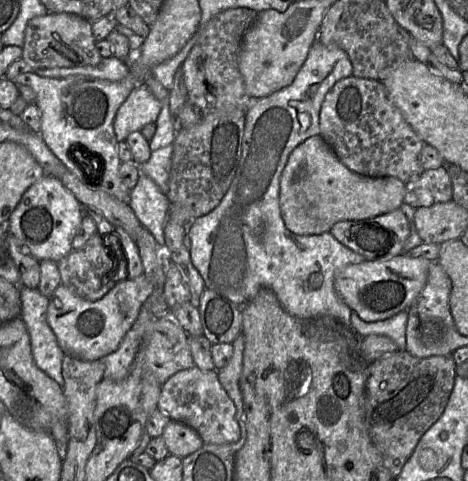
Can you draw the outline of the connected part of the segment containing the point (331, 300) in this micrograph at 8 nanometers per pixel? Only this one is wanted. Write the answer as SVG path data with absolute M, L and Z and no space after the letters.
M316 40L312 44L308 52L307 58L305 62L303 63L302 67L300 68L300 70L298 71L294 81L289 86L269 96L258 98L253 101L252 106L248 109L245 116L245 126L244 126L244 133L243 133L239 163L235 171L233 180L226 194L222 198L220 204L215 209L213 209L209 214L194 219L187 226L186 235L188 237L188 242L189 242L190 258L191 258L192 264L202 276L206 289L210 289L219 293L220 295L228 298L230 301L232 301L233 303L241 307L245 305L248 301L250 301L259 292L261 288L268 288L275 293L278 301L280 302L284 310L296 318L299 318L301 320L312 320L321 316L323 317L325 315L333 316L341 320L347 326L347 328L351 328L352 331L357 333L360 337L365 337L368 335L387 336L396 343L398 350L404 351L406 346L406 324L408 319L407 311L401 311L397 313L396 315L390 318L387 318L385 320L376 321L376 322L365 322L357 315L355 311L351 310L351 308L345 304L345 302L342 300L342 298L338 295L338 293L335 290L334 279L335 279L336 273L340 269L350 264L359 264L368 260L364 256L342 245L329 232L319 234L319 235L293 234L286 228L283 218L281 216L280 205L279 205L280 177L283 172L283 169L285 168L287 160L290 154L292 153L292 151L298 145L300 145L301 143L303 143L305 140L307 140L310 137L318 136L320 134L319 116L320 116L320 110L321 110L321 105L323 103L323 100L327 92L335 85L335 83L341 79L344 79L344 76L341 75L341 73L339 73L339 72L342 72L343 70L339 69L339 64L337 63L338 57L344 57L344 55L340 51L336 51L335 47L336 46L325 46L321 42Z

